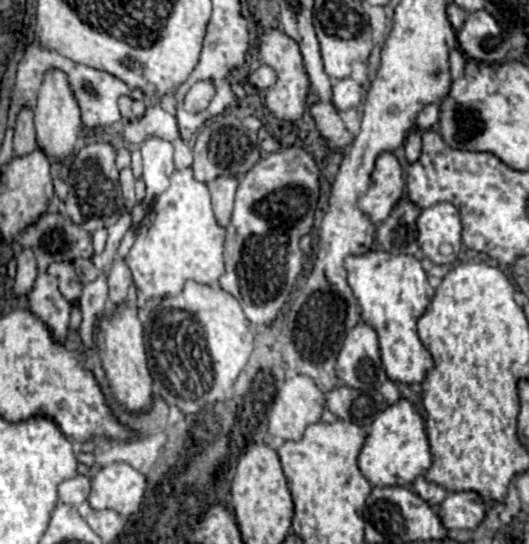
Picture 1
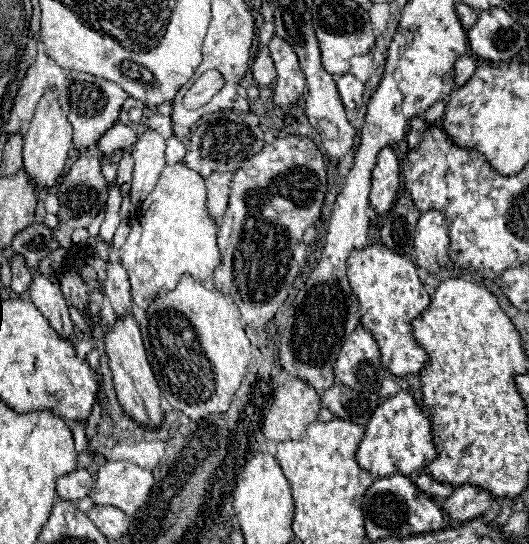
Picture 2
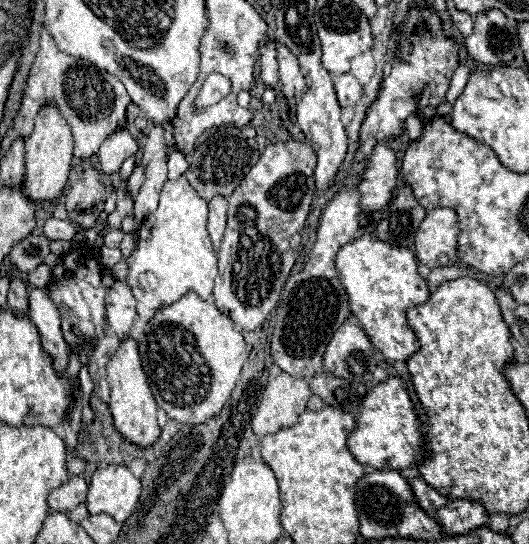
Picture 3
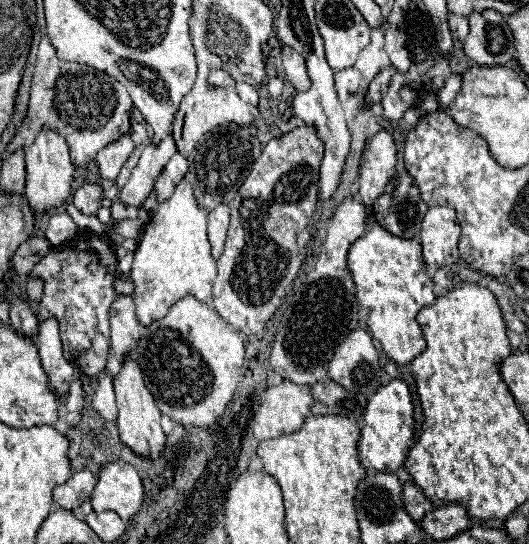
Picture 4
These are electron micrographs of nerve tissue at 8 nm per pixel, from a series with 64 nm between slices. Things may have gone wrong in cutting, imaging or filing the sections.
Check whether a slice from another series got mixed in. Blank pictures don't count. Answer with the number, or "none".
none

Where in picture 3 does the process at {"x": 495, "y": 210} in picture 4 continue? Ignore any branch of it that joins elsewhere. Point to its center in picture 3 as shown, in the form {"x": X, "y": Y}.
{"x": 508, "y": 219}

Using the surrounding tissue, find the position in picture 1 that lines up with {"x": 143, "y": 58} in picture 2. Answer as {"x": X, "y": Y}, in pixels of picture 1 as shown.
{"x": 144, "y": 53}

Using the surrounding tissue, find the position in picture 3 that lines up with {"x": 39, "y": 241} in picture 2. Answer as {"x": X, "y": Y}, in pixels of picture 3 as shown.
{"x": 39, "y": 247}

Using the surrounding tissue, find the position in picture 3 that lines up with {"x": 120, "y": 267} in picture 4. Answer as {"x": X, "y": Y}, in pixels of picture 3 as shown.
{"x": 118, "y": 267}

